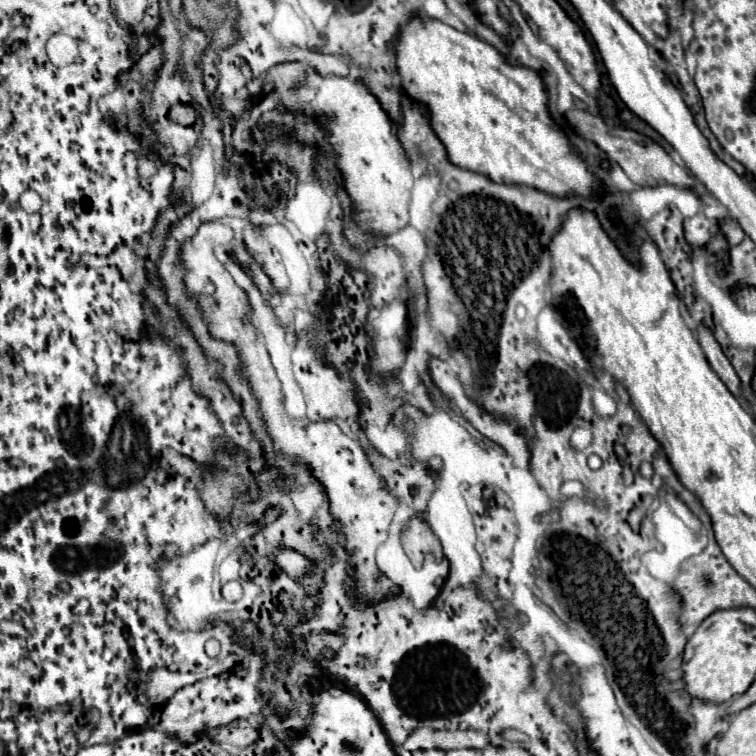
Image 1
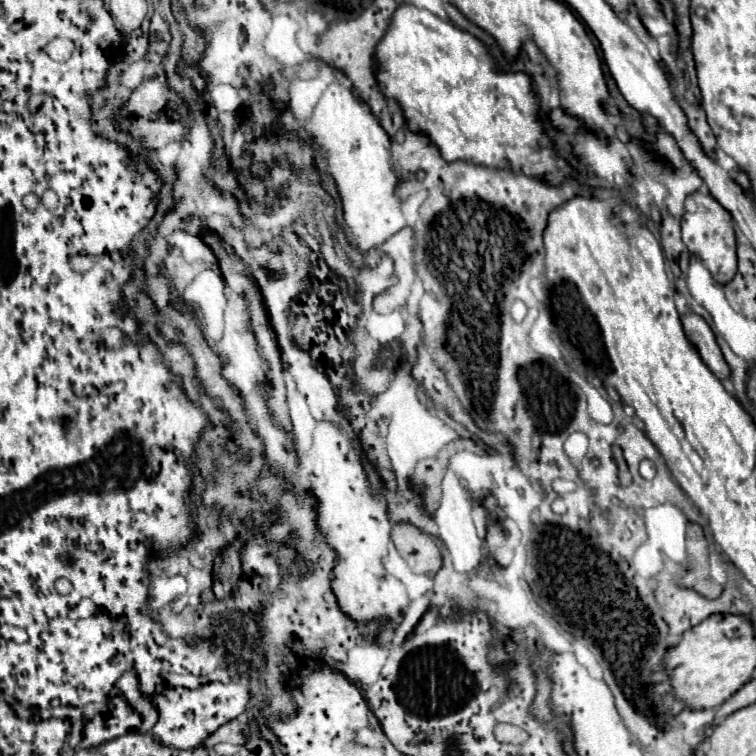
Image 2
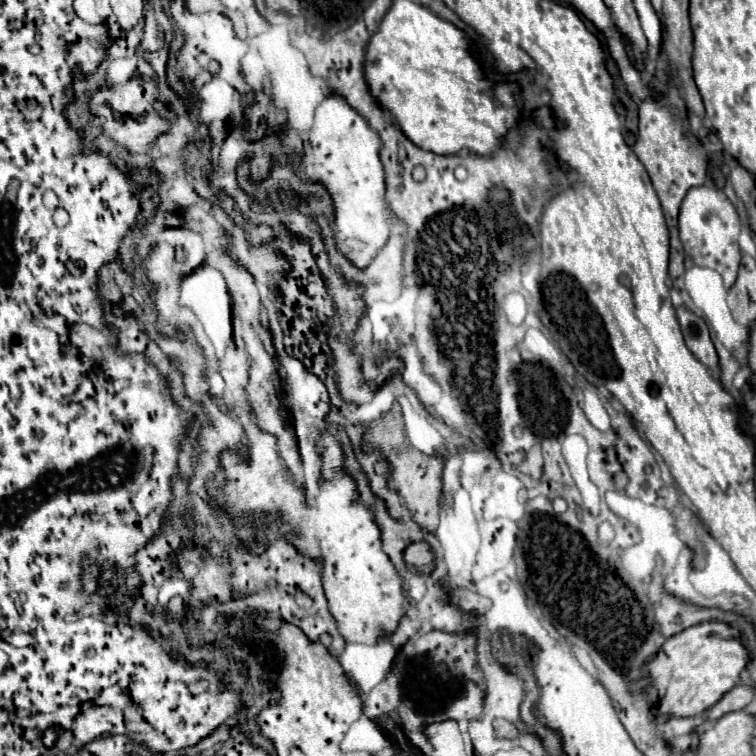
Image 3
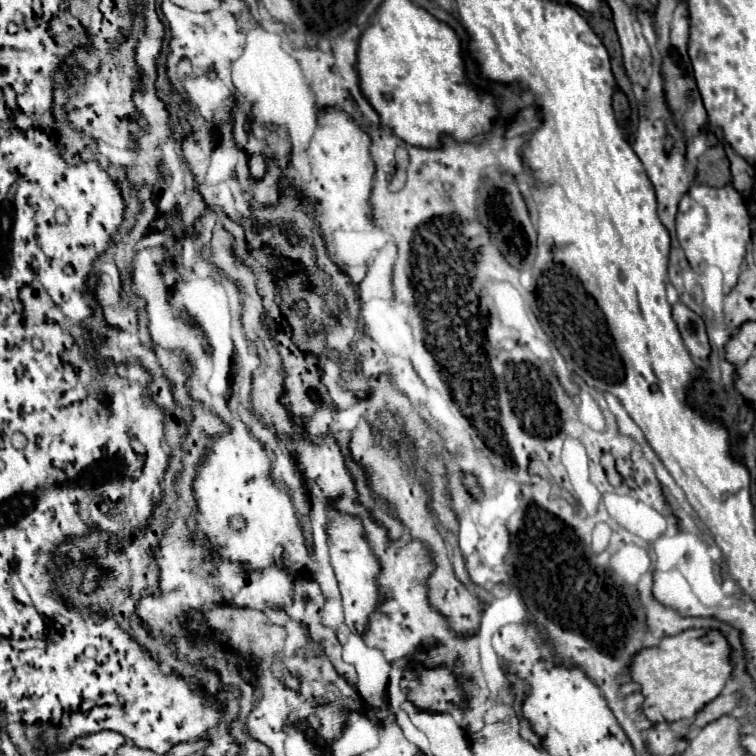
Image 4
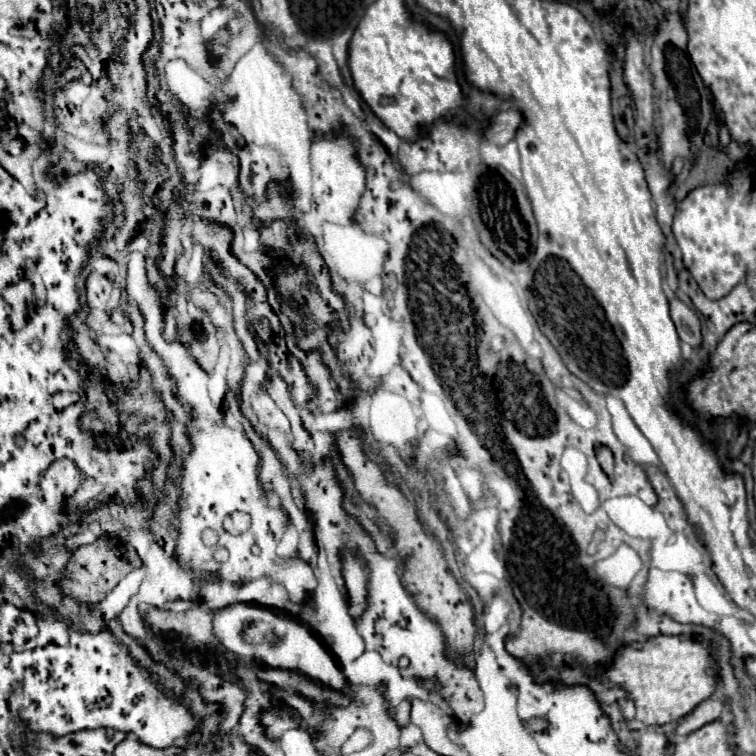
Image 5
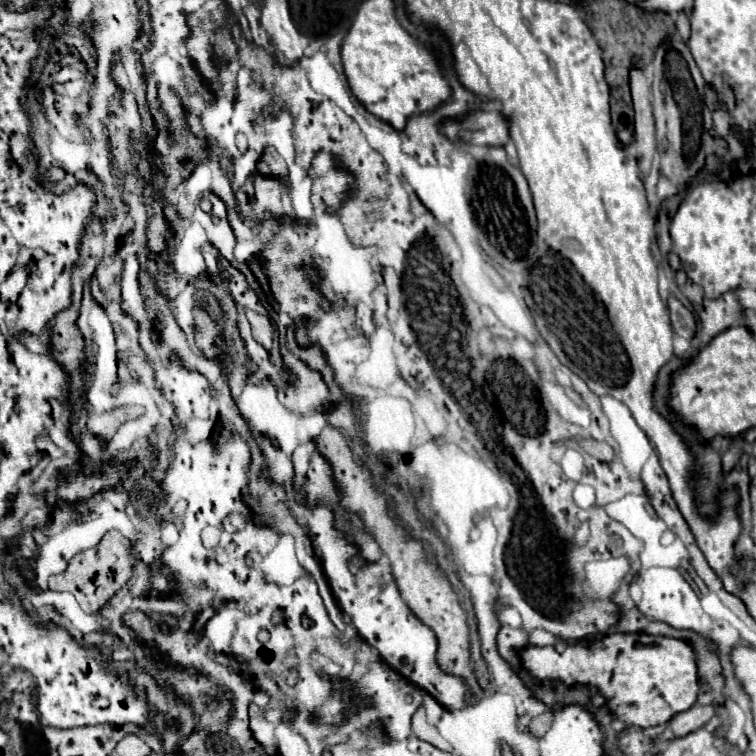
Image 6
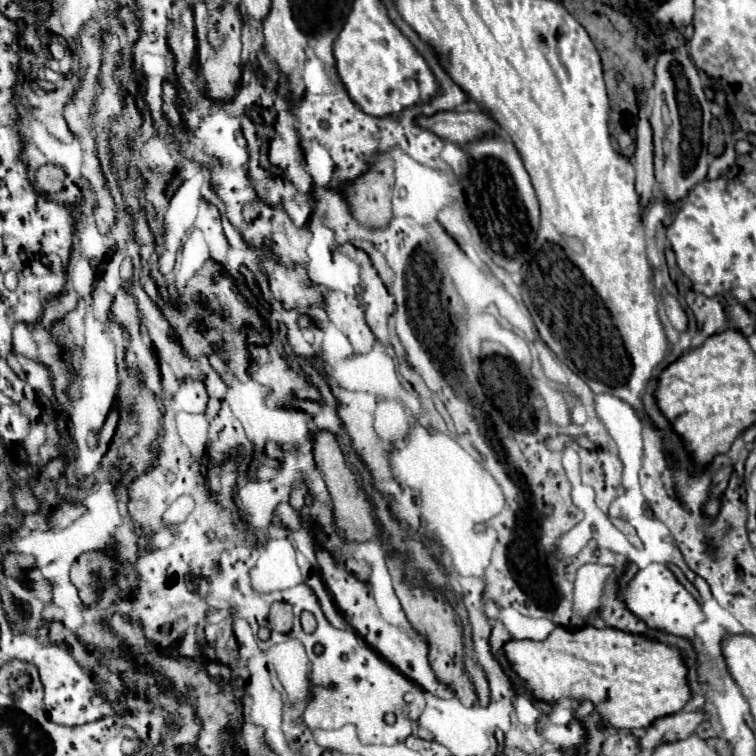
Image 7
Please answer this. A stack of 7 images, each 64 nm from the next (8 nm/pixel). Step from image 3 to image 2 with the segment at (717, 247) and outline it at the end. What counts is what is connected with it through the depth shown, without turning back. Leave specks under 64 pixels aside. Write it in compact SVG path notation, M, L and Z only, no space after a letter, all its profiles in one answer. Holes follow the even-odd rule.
M696 190L692 198L696 202L696 212L684 212L682 216L682 242L720 284L728 284L736 274L736 232L732 214L722 208L710 194Z

